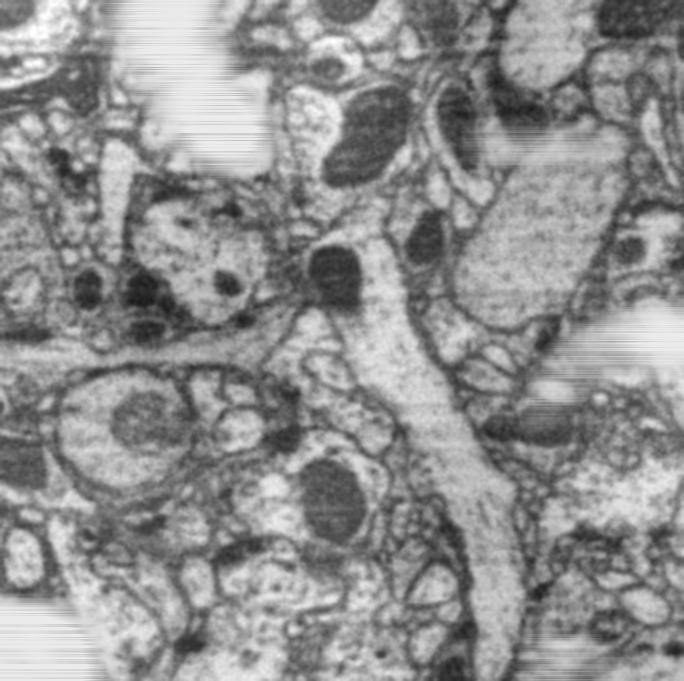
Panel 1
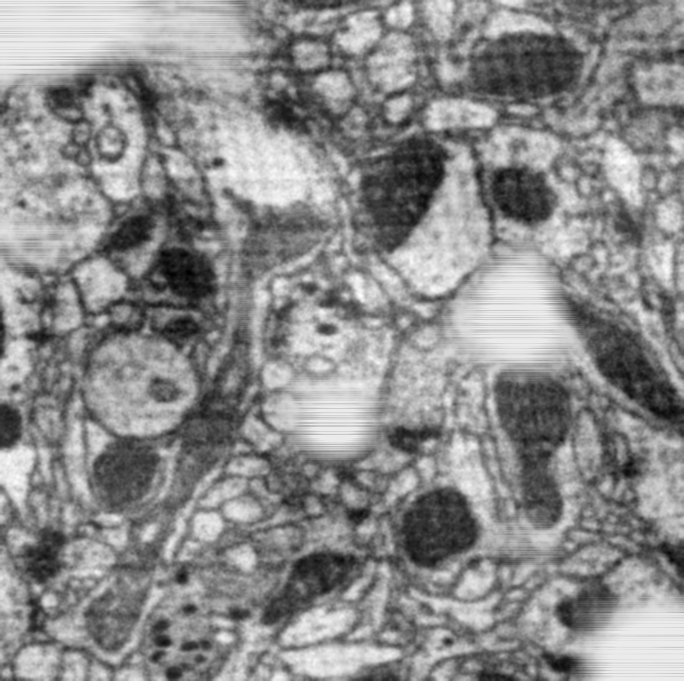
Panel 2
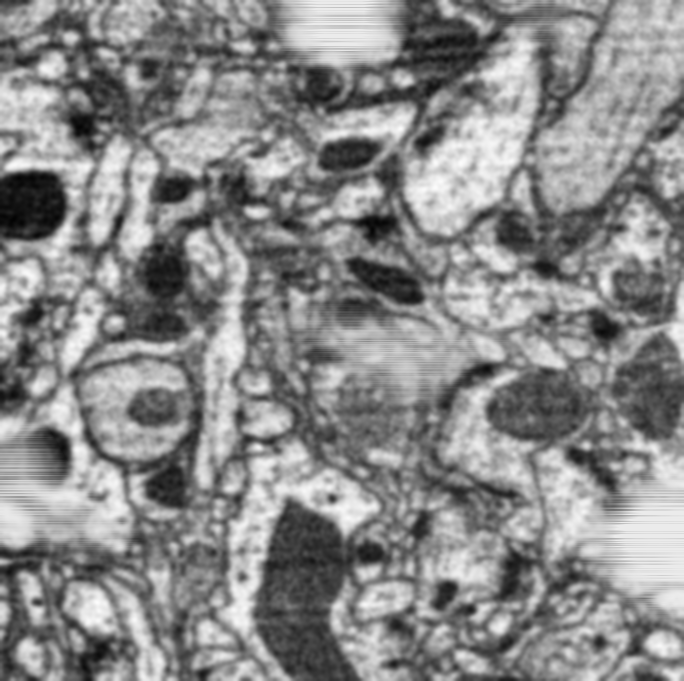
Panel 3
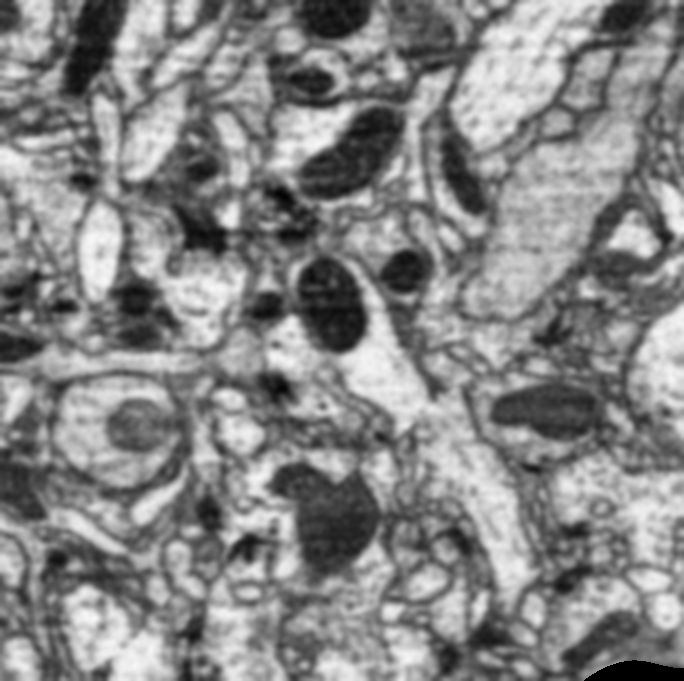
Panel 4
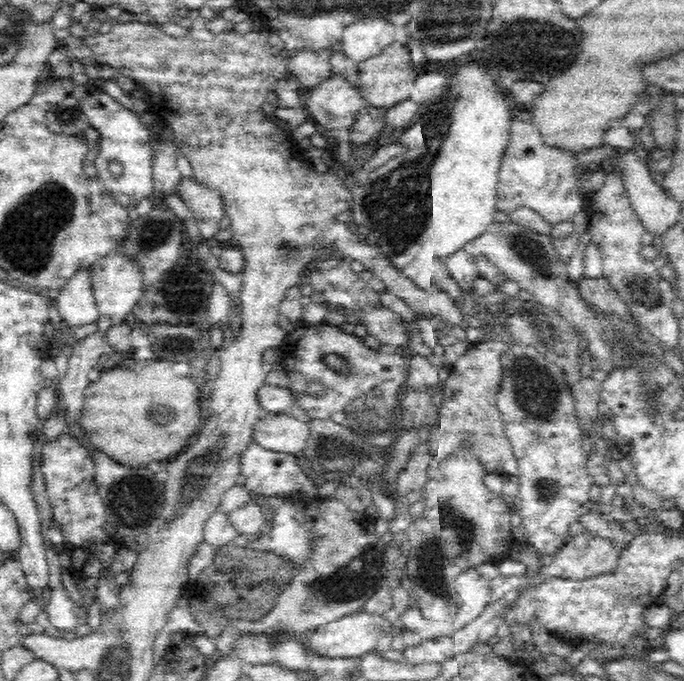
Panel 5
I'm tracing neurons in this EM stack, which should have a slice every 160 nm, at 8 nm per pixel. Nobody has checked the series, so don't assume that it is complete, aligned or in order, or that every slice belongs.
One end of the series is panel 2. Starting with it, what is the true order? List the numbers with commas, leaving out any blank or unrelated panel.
2, 5, 3, 4, 1

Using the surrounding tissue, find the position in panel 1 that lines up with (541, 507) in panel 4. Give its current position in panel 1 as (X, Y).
(530, 516)

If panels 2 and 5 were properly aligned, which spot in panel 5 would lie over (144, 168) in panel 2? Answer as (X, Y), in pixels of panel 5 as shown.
(147, 187)

